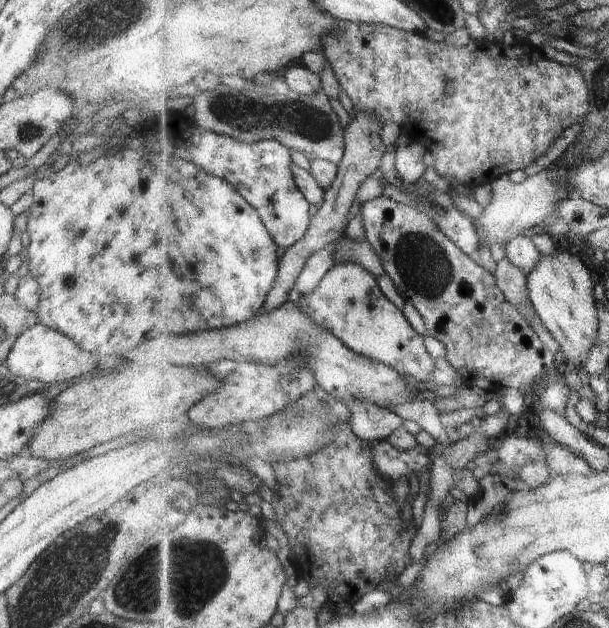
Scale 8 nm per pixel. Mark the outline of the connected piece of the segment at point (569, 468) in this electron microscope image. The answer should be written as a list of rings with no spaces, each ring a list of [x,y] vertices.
[[[539,436],[531,438],[542,441],[542,444],[548,451],[548,463],[557,475],[568,476],[573,472],[588,474],[593,471],[591,463],[582,455],[577,455],[570,447],[561,445],[557,442],[546,444],[544,439]]]

